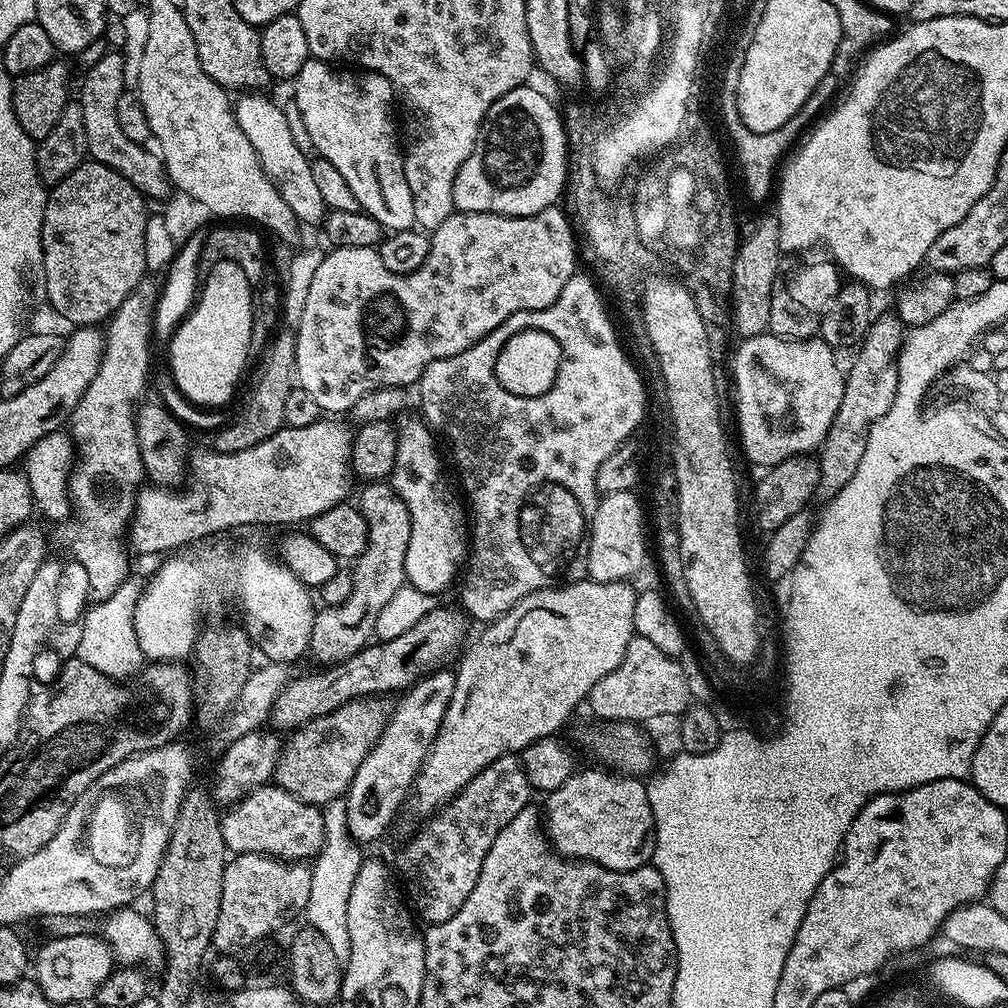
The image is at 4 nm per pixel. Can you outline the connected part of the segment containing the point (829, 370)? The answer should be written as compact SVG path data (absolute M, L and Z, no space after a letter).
M765 334L762 336L745 336L739 341L736 353L732 356L732 376L736 379L736 420L740 423L740 444L744 447L744 452L756 464L771 466L782 462L791 456L803 456L812 454L823 444L826 434L830 430L830 422L834 422L834 414L838 414L838 406L842 402L844 393L845 373L842 371L842 364L836 361L837 353L828 343L819 338L809 338L806 340L787 340L781 336Z

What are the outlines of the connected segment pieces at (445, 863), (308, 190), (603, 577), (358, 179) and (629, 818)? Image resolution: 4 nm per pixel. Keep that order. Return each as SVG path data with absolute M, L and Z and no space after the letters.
M519 755L503 756L490 762L486 770L435 813L425 823L429 824L405 846L400 856L400 872L408 879L411 907L421 921L424 919L425 925L446 922L446 918L458 914L462 902L470 898L478 874L482 874L482 862L486 862L494 838L498 838L502 826L506 826L518 810L529 807L531 796L534 789L526 778Z
M252 90L234 104L236 121L242 126L242 134L250 138L250 146L258 154L258 162L262 170L268 175L268 181L282 194L282 202L294 210L297 221L301 225L316 224L323 225L324 217L328 215L329 208L326 202L322 202L322 193L318 191L318 185L314 182L314 170L310 156L300 149L296 136L292 133L292 124L288 116L271 100L259 91Z
M635 491L623 492L622 494L610 494L600 496L598 503L590 516L590 531L586 536L586 548L588 544L588 572L587 575L593 580L603 584L619 584L631 581L632 575L644 564L644 555L649 555L650 544L644 541L644 528L646 532L646 508L640 505Z
M309 58L302 66L302 70L298 70L294 87L296 87L296 108L300 111L300 120L304 123L304 132L308 135L308 140L317 148L319 159L331 162L339 172L342 178L346 178L346 186L350 186L354 198L358 198L360 203L360 211L370 214L378 223L389 233L405 232L408 228L416 228L416 219L414 218L414 197L410 194L410 186L406 183L406 174L404 173L404 153L402 151L401 141L398 139L398 120L392 117L392 108L394 112L394 93L390 82L377 72L367 70L348 70L352 72L339 72L339 67L333 66L331 63Z
M588 768L585 772L573 771L558 790L547 793L545 800L548 801L542 807L542 824L549 845L561 856L567 856L569 860L589 860L610 870L629 872L643 868L651 861L656 848L654 814L650 810L648 785L643 779L631 774L611 775L596 768Z

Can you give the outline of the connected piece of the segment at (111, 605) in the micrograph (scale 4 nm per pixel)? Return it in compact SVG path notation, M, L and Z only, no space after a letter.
M130 574L122 582L122 586L118 586L118 590L110 594L110 598L95 601L83 613L79 621L82 638L79 639L75 659L86 662L86 666L94 666L94 670L113 678L135 677L145 667L146 661L134 630L134 606L144 591L145 583L143 575L140 577Z

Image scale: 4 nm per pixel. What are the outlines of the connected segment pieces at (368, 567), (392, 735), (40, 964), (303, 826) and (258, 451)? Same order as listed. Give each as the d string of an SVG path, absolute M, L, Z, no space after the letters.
M368 482L363 485L360 492L358 507L360 513L368 523L368 545L362 555L356 557L351 565L352 589L350 598L338 606L329 608L321 607L317 611L314 622L310 625L308 634L308 647L311 655L316 655L321 660L321 665L335 666L358 654L362 648L367 648L375 633L375 623L378 621L378 614L385 608L386 602L397 593L398 589L406 584L404 567L406 566L406 546L410 546L410 510L402 498L392 489L388 482Z
M429 671L397 699L401 700L396 708L394 704L391 709L383 734L370 754L366 754L362 766L358 766L358 774L354 774L352 785L346 793L346 822L349 833L361 845L366 846L371 840L378 839L409 799L422 762L432 749L434 738L442 726L446 706L450 706L450 698L454 698L456 673L444 671Z
M56 936L37 952L35 949L34 979L47 1000L64 1006L91 1001L95 997L98 986L102 986L114 970L112 948L107 940L96 936Z
M279 786L253 788L247 796L236 801L231 810L225 812L220 816L220 826L227 851L232 854L257 852L289 862L308 862L319 855L324 844L324 818L321 809L317 805L294 798L294 794Z
M321 418L319 420L315 420L314 423L312 423L310 426L298 426L297 428L289 428L287 426L280 426L277 427L275 430L272 430L268 436L264 437L262 440L257 442L256 444L250 446L248 449L243 449L240 452L234 452L234 453L224 453L224 452L218 452L213 450L211 447L204 448L201 450L201 452L193 451L191 455L189 455L188 458L188 471L186 473L186 479L183 481L182 486L177 487L175 490L169 490L167 487L164 486L144 486L141 487L140 495L136 497L136 511L132 514L132 522L128 525L128 530L126 533L126 540L127 543L130 545L131 551L133 553L141 552L144 556L152 556L155 554L155 552L168 552L164 554L172 554L175 553L177 550L184 550L187 548L184 548L187 546L187 544L192 544L195 542L195 540L200 540L203 538L203 536L212 536L215 534L215 532L224 532L227 530L227 528L240 528L243 526L243 524L292 524L288 526L300 526L303 524L300 524L303 522L311 522L318 514L322 514L326 510L330 510L334 506L338 506L339 504L345 503L349 499L348 497L348 491L352 488L352 480L354 481L354 473L352 470L352 438L354 435L353 429L350 427L347 428L344 424L339 424L339 419L336 418Z

